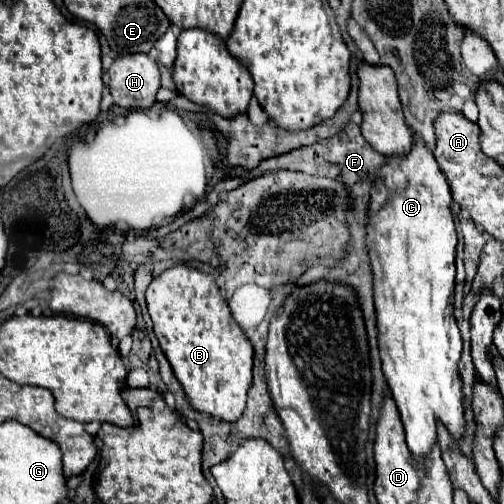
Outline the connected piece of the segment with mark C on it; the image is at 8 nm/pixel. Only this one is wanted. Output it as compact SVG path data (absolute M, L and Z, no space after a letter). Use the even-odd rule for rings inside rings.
M415 139L413 149L405 159L387 159L371 189L367 247L375 275L373 291L379 329L379 351L383 361L383 373L391 389L391 397L397 403L405 427L407 447L417 461L429 457L429 451L437 441L437 421L441 421L447 427L455 443L459 443L467 431L467 419L463 409L463 379L459 375L463 339L453 315L457 233L449 211L449 201L449 185L433 153L419 139Z

